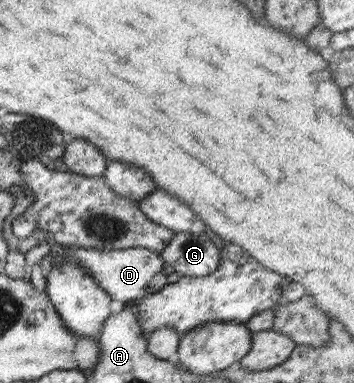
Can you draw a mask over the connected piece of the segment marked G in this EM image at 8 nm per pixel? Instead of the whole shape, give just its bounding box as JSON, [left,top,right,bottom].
[162,232,221,278]

